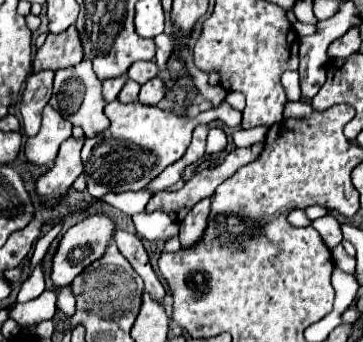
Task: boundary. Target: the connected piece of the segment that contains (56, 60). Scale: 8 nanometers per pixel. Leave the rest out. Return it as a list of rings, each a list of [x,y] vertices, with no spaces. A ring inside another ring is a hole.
[[[69,26],[61,34],[49,34],[45,44],[37,50],[33,60],[33,72],[41,70],[59,70],[59,68],[71,68],[73,64],[79,64],[83,60],[83,46],[79,40],[79,32],[73,26]]]

